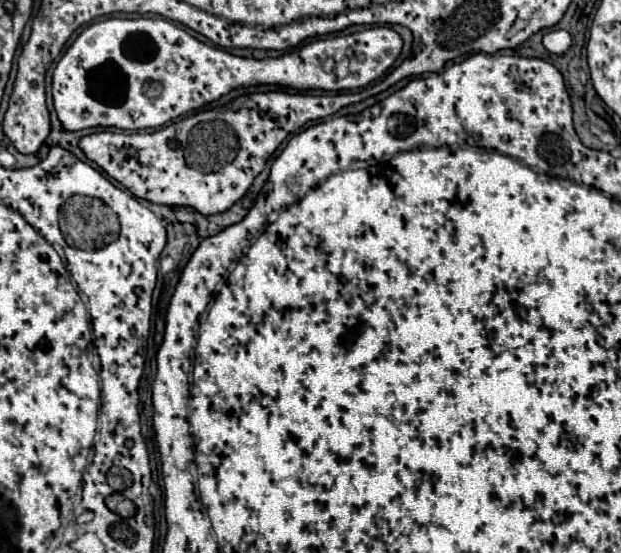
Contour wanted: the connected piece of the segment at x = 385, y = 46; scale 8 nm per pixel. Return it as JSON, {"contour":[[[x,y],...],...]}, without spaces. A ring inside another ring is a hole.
{"contour":[[[108,18],[96,22],[82,30],[82,34],[74,40],[74,44],[66,50],[60,62],[54,68],[52,76],[52,94],[54,108],[58,120],[64,130],[84,130],[95,127],[122,128],[122,130],[144,130],[144,128],[160,128],[193,110],[200,110],[208,102],[218,100],[222,94],[232,88],[252,86],[252,84],[282,84],[296,90],[354,90],[364,88],[372,80],[380,78],[392,62],[398,58],[402,50],[402,38],[388,26],[368,28],[350,36],[336,36],[326,40],[310,42],[294,52],[288,52],[274,60],[246,60],[240,56],[232,56],[224,50],[210,48],[208,44],[190,36],[182,26],[176,26],[164,18]],[[346,50],[354,50],[354,70],[346,78],[338,78],[334,72],[324,72],[324,60],[334,58],[342,60]]]}

